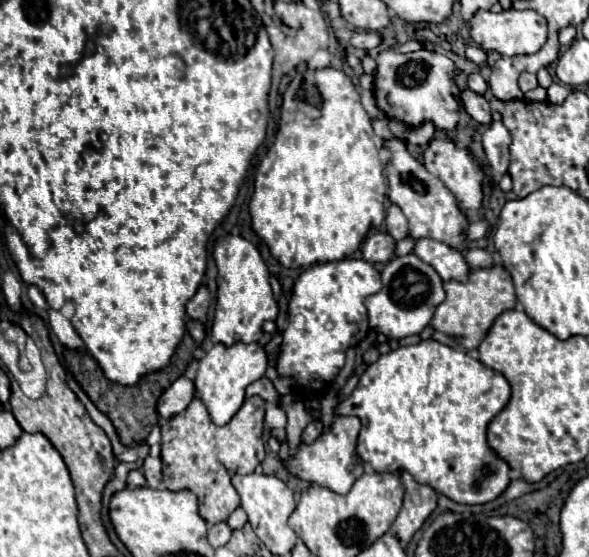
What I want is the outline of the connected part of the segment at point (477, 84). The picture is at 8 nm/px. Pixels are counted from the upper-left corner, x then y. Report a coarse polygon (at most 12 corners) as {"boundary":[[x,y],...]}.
{"boundary":[[480,74],[468,76],[468,88],[486,94],[488,84]]}

